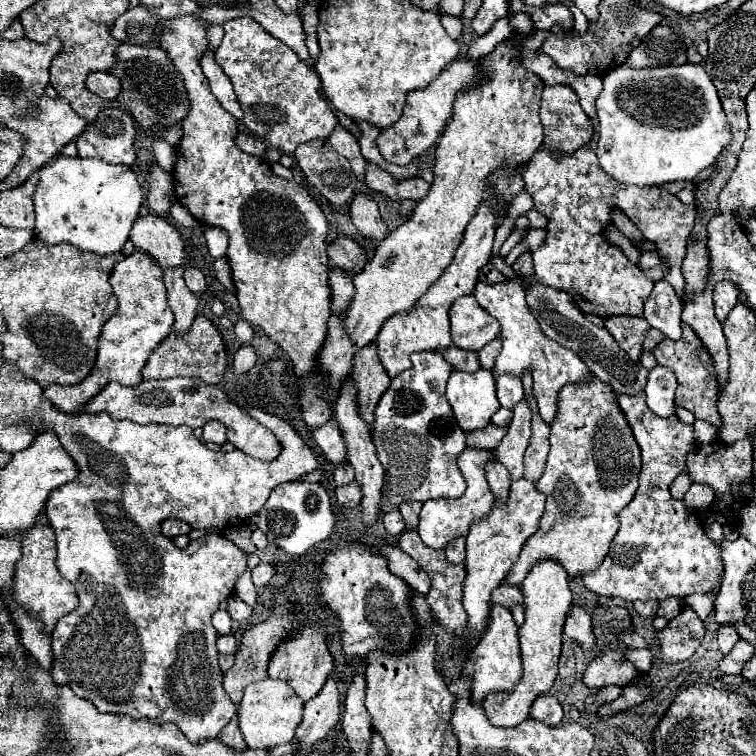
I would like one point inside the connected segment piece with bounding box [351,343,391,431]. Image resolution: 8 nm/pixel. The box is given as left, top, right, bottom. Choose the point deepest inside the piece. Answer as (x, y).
(371, 381)

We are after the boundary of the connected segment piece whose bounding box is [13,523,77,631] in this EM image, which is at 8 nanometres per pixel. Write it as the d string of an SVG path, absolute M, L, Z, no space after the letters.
M33 525L23 539L23 555L15 567L13 597L35 617L39 617L47 631L53 631L55 623L77 607L75 587L61 577L55 567L55 535L49 525Z

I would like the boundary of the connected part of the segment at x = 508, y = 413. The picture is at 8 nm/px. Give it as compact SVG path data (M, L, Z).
M501 407L501 409L491 417L491 423L497 425L497 427L507 427L507 425L511 423L511 419L513 419L513 411Z

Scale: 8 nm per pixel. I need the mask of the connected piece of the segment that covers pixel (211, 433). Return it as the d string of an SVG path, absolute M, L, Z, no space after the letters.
M209 421L209 423L203 427L203 441L211 441L211 443L217 443L217 445L223 445L223 443L225 443L223 423L219 423L219 421Z

